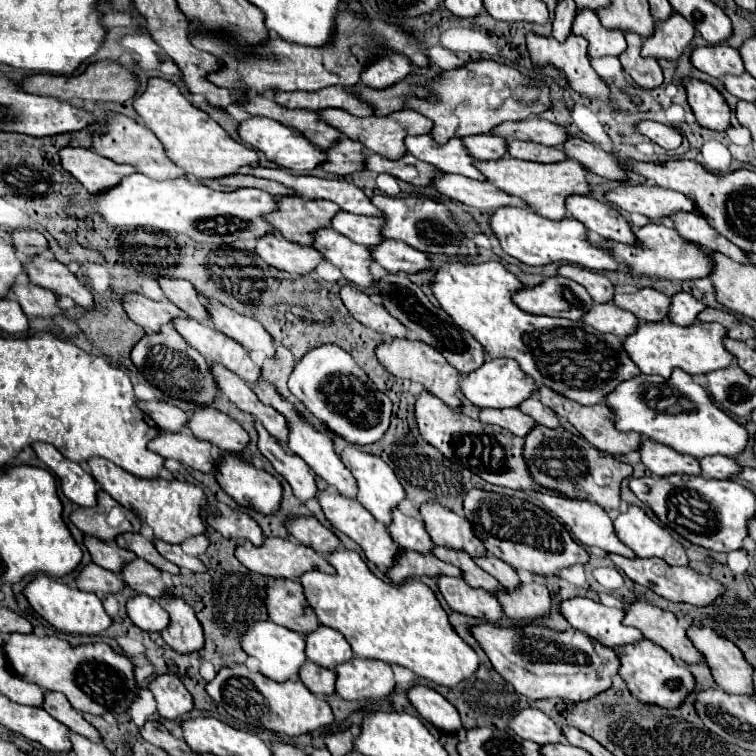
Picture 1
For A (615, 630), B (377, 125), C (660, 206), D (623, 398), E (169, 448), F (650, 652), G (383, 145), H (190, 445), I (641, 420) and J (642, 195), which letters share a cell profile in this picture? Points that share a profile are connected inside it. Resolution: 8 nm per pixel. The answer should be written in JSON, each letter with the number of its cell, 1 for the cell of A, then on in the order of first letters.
{"A":1,"B":2,"C":3,"D":4,"E":5,"F":6,"G":2,"H":5,"I":4,"J":3}

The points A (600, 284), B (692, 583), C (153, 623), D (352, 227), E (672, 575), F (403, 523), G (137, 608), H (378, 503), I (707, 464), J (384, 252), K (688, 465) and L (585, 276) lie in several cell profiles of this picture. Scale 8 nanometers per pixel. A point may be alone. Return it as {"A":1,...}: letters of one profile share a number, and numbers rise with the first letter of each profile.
{"A":1,"B":2,"C":3,"D":4,"E":2,"F":5,"G":3,"H":6,"I":7,"J":8,"K":9,"L":1}

